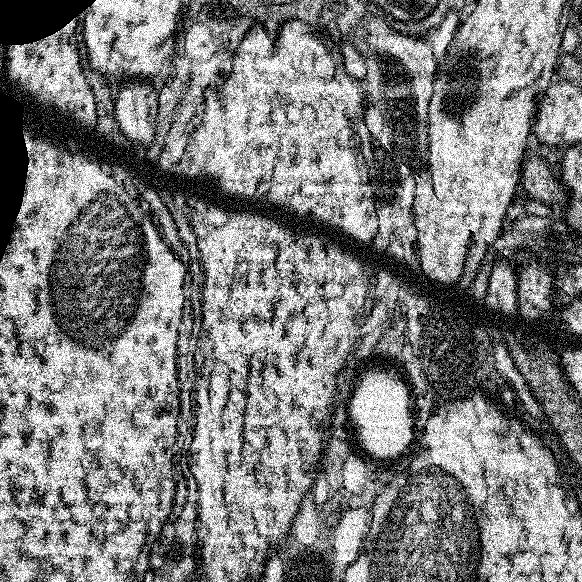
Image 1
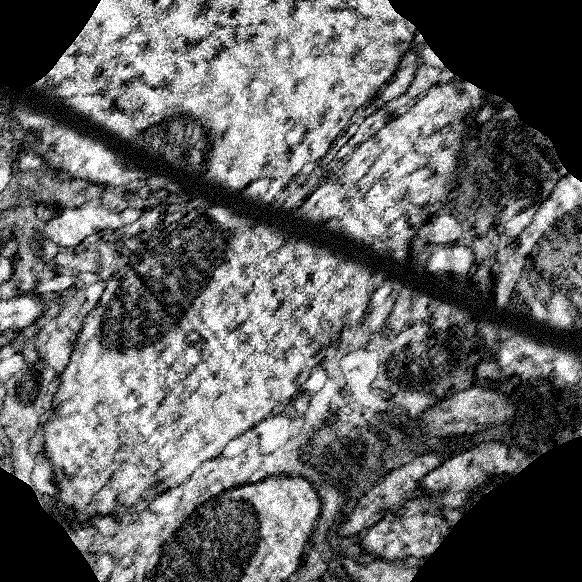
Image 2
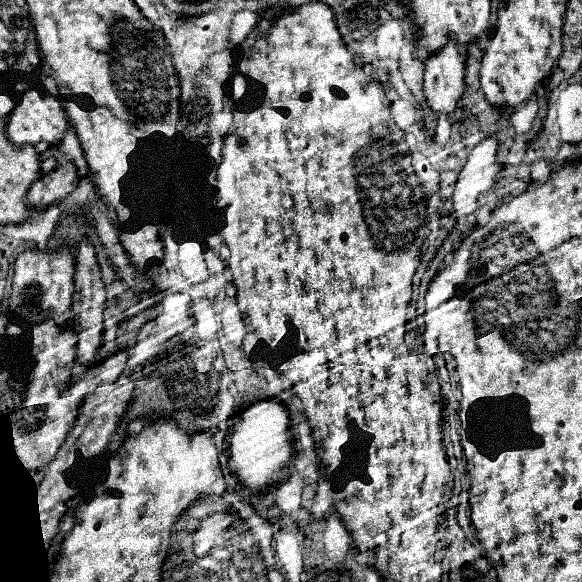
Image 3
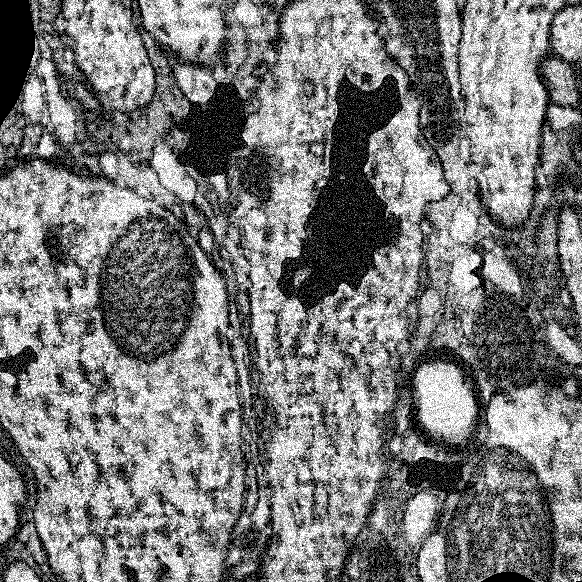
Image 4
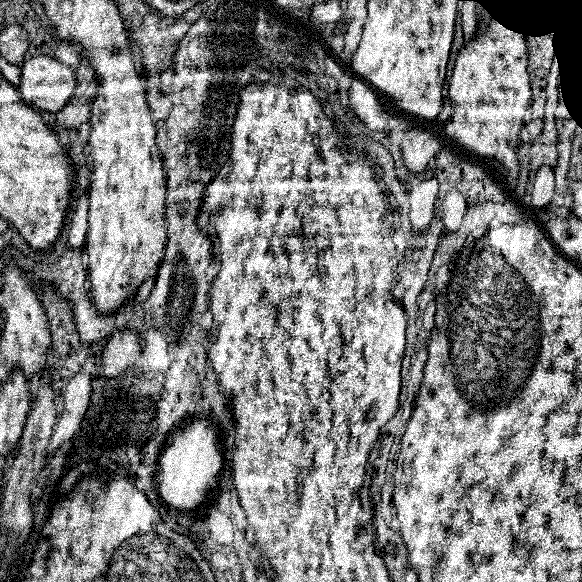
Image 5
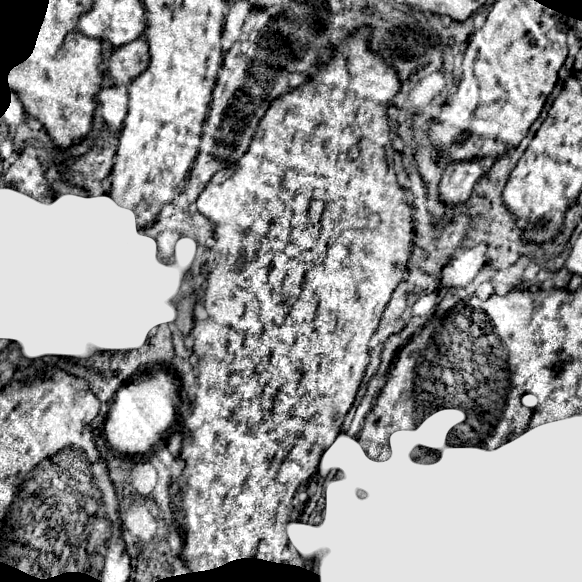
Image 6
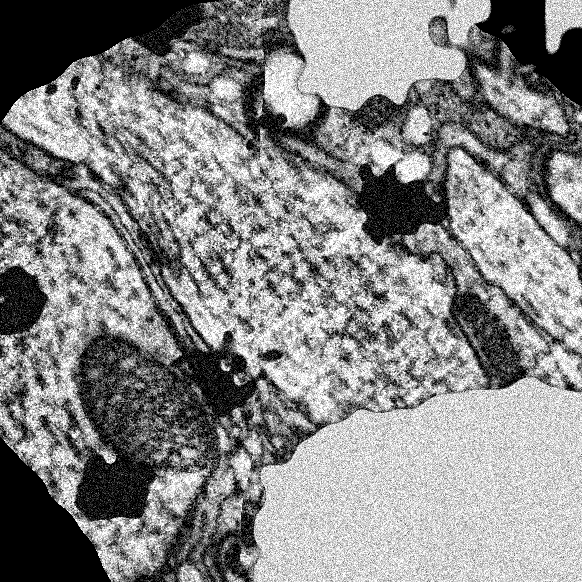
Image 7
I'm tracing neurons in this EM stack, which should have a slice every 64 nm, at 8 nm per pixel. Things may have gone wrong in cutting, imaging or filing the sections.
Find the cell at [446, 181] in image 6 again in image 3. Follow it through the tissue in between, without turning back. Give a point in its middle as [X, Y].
[444, 84]

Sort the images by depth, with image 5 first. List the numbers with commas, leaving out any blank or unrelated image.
5, 7, 6, 4, 1, 3, 2

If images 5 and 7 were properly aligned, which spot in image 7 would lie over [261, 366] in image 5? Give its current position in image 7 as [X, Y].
[294, 202]

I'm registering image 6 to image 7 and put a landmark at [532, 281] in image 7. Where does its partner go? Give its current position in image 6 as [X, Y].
[175, 111]

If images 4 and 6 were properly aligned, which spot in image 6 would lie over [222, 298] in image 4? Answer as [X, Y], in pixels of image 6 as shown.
[388, 366]

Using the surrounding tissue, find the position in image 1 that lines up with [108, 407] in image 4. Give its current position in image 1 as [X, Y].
[46, 402]

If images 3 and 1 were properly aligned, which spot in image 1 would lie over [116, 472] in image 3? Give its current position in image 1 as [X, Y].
[524, 431]

